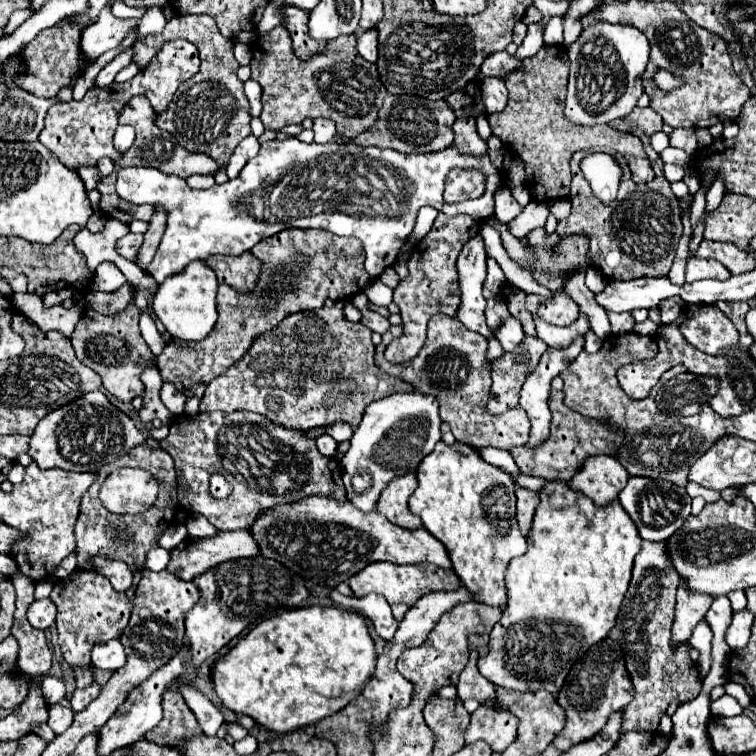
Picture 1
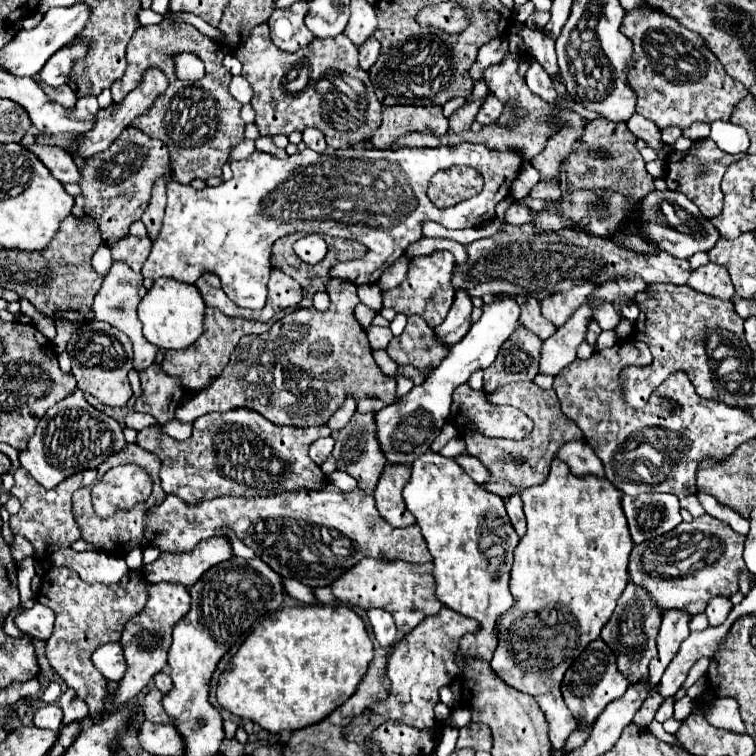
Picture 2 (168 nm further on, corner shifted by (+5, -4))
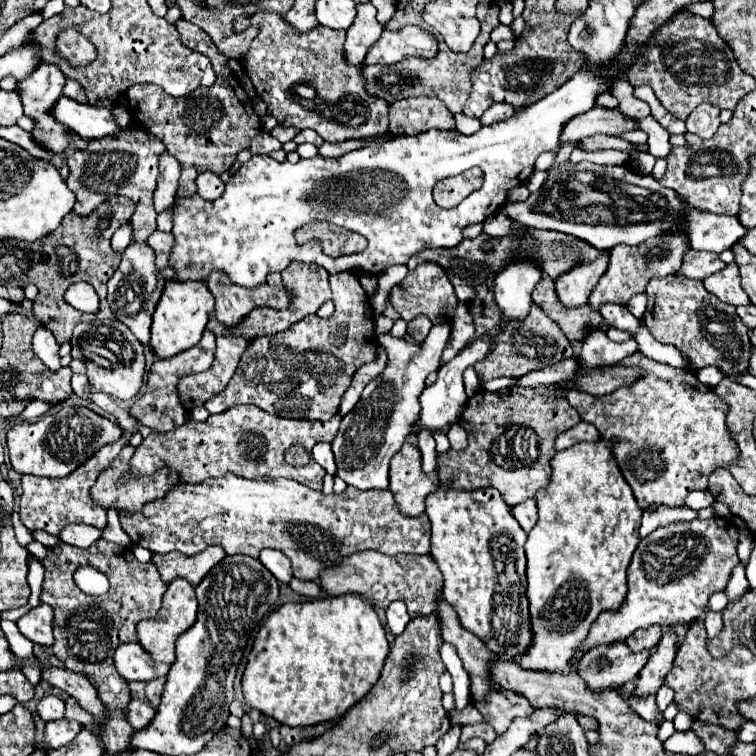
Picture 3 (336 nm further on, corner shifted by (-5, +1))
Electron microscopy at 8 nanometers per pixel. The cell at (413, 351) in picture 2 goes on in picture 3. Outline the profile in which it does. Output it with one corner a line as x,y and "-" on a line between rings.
416,316
412,322
408,322
406,330
412,336
412,340
422,342
426,338
426,334
430,332
430,328
432,328
432,324
430,324
430,320
426,316

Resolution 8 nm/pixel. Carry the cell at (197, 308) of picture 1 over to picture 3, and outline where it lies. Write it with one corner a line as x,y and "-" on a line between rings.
166,282
166,290
152,316
150,346
158,358
172,358
192,346
202,338
206,322
214,312
214,296
204,282

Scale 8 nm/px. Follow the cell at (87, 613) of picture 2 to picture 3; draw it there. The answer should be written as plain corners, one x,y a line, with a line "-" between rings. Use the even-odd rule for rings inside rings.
102,538
86,550
58,542
56,546
48,548
46,558
40,560
40,564
46,570
40,600
50,604
54,610
54,656
60,662
64,662
68,670
84,674
98,690
100,700
110,710
110,718
104,722
100,736
110,754
124,752
130,748
130,736
134,728
126,720
130,690
128,682
114,668
114,650
124,642
138,640
136,624
158,614
162,596
166,592
166,584
162,582
152,562
142,564
134,558
134,554
128,548
106,542
-
86,564
98,568
108,576
110,590
106,594
88,596
76,586
72,574
78,566

